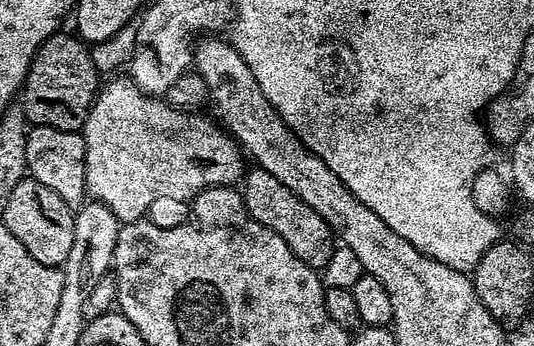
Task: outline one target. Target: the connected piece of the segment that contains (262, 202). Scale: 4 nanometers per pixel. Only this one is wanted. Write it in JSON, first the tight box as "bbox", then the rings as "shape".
{"bbox":[241,166,335,271],"shape":[[[254,166],[251,169],[244,174],[241,183],[245,211],[253,220],[278,233],[299,261],[316,271],[323,269],[335,250],[335,237],[330,227],[319,213],[315,213],[301,198],[295,197],[285,185],[276,181],[262,167]]]}

